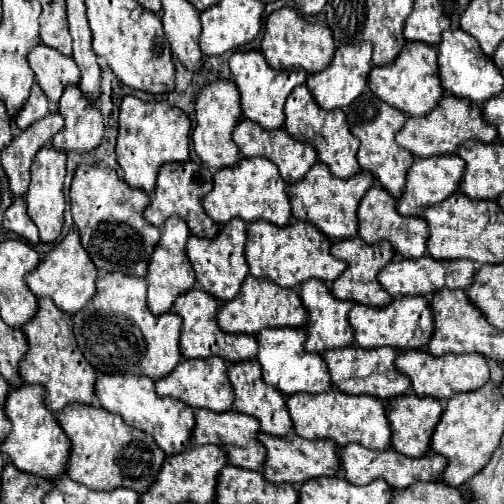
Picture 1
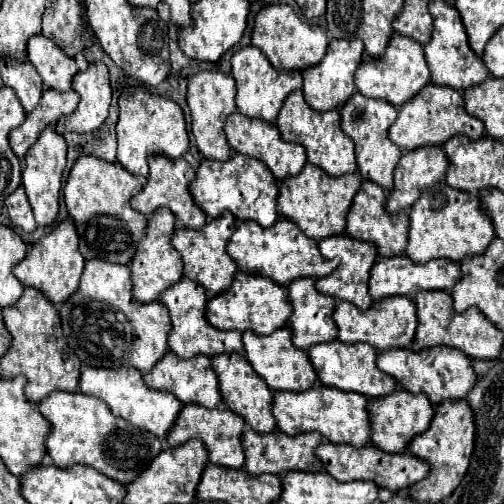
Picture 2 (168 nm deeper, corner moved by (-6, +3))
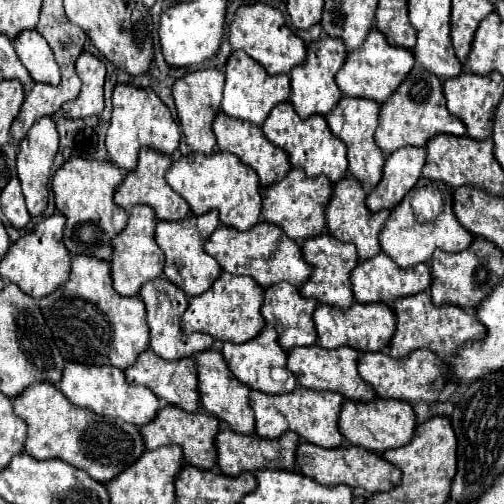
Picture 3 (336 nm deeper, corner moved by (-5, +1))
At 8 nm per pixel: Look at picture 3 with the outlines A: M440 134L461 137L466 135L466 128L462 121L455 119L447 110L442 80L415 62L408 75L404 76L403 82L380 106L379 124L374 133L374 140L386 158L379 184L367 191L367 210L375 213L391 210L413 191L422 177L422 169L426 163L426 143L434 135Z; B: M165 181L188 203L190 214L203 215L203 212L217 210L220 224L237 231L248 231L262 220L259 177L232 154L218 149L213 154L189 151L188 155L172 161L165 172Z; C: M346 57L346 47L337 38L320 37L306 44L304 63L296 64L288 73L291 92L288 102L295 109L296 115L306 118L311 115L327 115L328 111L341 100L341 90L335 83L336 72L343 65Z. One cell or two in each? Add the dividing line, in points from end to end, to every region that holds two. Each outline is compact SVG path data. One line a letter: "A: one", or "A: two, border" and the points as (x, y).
A: two, border (424, 146), (401, 146), (386, 156)
B: one
C: one

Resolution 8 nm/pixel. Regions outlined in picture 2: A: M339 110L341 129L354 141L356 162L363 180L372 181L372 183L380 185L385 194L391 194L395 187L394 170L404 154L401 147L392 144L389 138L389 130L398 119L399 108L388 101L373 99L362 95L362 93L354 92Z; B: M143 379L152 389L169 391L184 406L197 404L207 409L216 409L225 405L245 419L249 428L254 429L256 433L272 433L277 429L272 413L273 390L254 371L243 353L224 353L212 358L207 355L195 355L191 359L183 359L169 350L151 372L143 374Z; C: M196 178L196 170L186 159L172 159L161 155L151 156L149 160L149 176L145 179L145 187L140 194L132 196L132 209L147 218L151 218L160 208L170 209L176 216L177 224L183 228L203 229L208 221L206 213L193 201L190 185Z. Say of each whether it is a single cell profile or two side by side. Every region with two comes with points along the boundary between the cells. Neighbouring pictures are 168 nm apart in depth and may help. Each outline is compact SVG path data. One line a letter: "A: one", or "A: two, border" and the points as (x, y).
A: one
B: two, border (211, 358), (211, 366), (215, 370), (219, 383), (219, 392), (224, 404)
C: one

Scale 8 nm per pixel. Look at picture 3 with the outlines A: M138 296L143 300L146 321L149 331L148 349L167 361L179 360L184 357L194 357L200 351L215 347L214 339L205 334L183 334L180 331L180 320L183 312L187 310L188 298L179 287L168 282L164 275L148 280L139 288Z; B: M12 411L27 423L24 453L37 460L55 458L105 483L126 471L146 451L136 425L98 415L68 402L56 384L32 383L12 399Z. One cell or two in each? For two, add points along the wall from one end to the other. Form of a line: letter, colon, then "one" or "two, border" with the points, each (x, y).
A: one
B: one

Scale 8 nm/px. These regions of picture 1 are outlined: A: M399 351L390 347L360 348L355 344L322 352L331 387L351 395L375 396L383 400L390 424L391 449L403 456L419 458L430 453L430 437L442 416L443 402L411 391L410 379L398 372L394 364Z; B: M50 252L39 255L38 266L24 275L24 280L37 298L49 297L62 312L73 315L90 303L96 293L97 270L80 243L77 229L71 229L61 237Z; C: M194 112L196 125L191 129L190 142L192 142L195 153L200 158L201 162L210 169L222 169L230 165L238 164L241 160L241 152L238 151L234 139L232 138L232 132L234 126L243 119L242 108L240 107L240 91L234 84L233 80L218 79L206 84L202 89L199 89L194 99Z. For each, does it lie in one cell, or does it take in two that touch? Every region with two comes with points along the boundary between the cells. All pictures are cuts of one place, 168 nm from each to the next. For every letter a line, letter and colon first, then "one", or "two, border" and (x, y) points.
A: two, border (411, 391), (389, 397), (384, 402)
B: one
C: one

